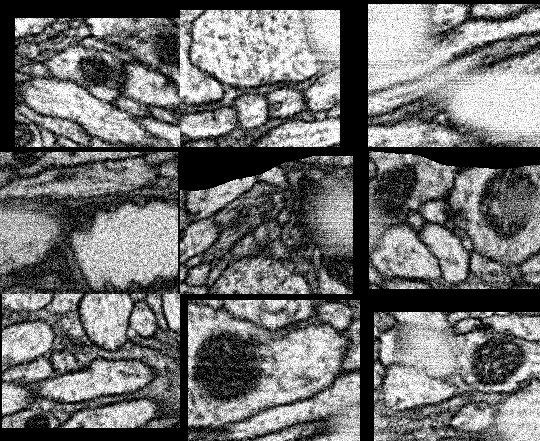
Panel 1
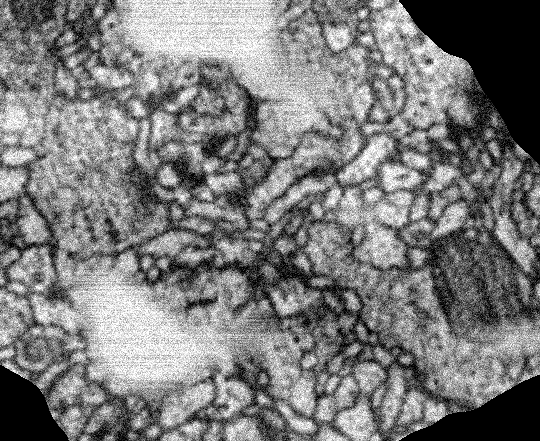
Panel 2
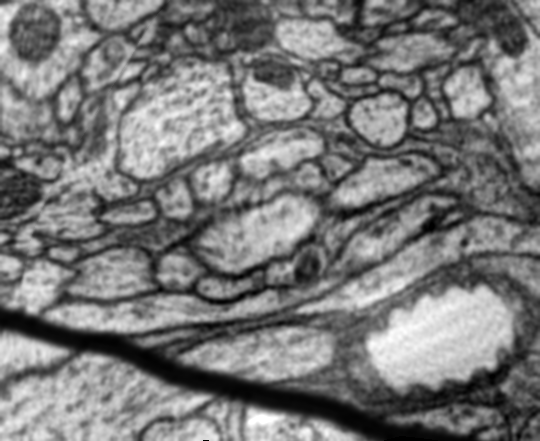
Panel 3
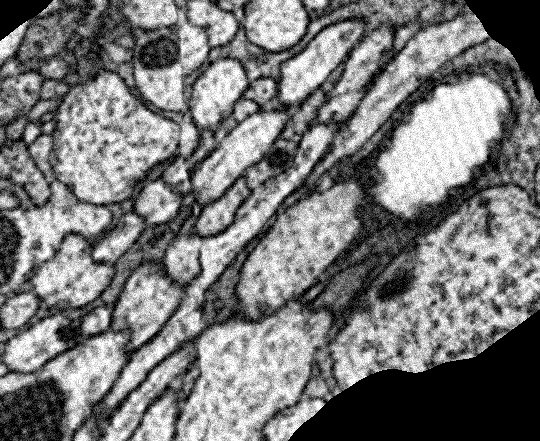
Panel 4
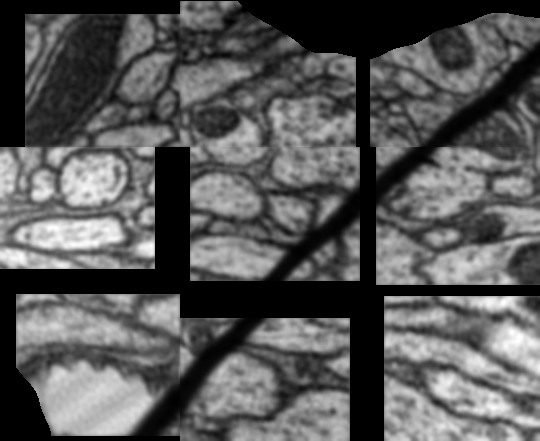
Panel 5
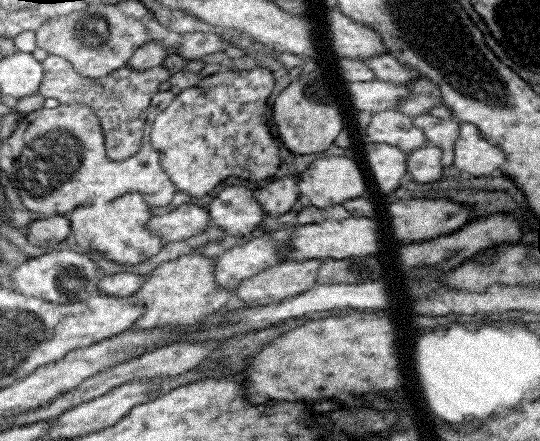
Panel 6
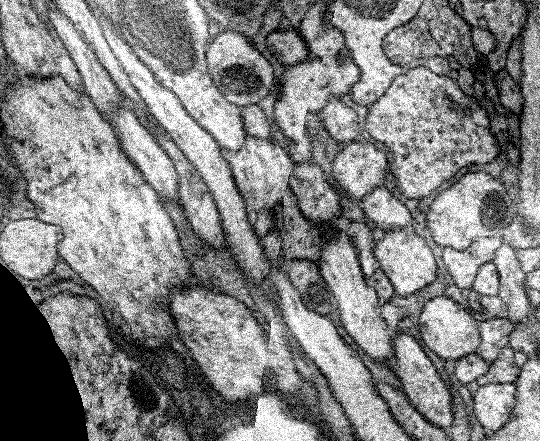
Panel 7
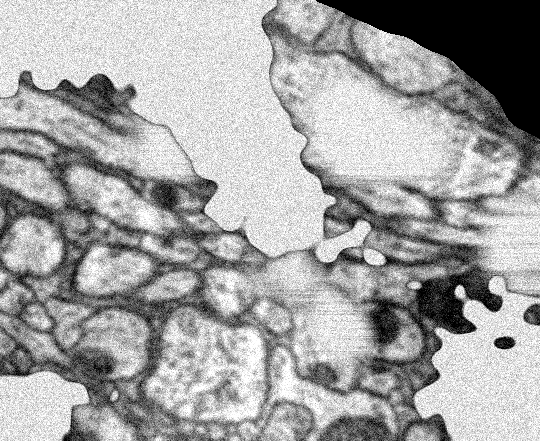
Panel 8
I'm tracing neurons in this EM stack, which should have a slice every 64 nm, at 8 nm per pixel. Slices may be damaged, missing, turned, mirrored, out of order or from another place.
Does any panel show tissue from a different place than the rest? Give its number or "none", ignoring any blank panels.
2

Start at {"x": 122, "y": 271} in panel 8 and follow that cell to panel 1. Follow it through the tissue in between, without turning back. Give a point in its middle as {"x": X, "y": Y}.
{"x": 25, "y": 342}

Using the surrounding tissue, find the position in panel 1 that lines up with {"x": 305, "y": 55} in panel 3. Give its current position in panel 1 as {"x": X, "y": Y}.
{"x": 47, "y": 110}

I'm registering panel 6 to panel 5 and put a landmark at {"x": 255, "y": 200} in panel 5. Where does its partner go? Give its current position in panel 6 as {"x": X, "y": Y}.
{"x": 299, "y": 190}

